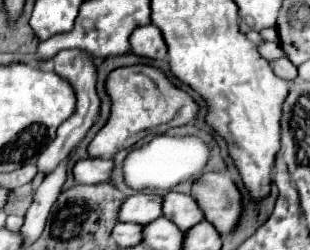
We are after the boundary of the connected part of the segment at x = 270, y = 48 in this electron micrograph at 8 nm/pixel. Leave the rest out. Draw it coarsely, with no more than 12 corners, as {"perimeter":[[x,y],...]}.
{"perimeter":[[265,41],[258,51],[268,62],[286,56],[279,42]]}

